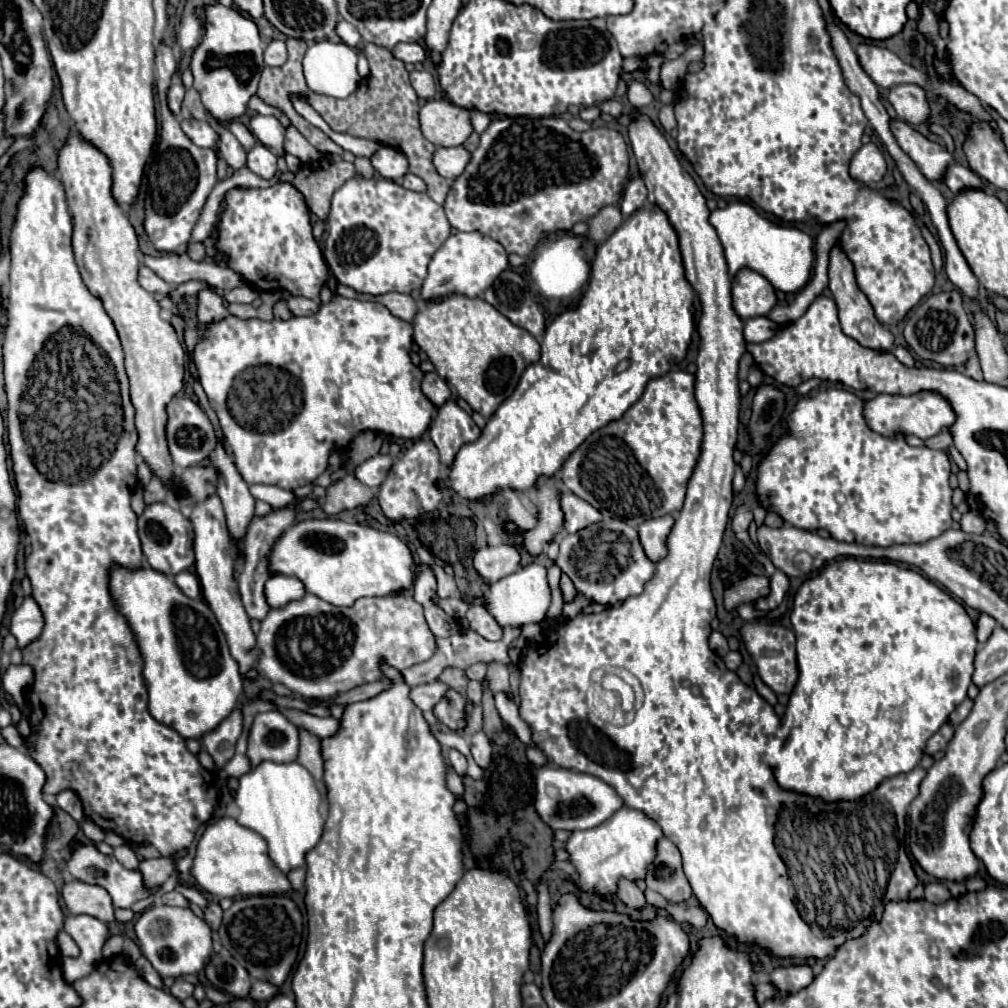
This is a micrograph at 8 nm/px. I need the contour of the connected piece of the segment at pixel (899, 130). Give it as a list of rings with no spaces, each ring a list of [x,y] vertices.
[[[890,119],[890,131],[894,133],[900,149],[918,165],[918,169],[928,181],[940,181],[944,169],[954,163],[954,157],[942,145],[928,141],[906,121]]]

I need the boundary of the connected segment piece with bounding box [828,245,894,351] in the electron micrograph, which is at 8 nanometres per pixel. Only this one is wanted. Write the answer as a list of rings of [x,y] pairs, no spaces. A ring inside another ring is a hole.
[[[834,245],[830,249],[830,265],[828,265],[828,279],[830,279],[830,291],[832,291],[832,297],[838,305],[838,311],[840,311],[840,325],[842,325],[842,331],[856,339],[858,343],[862,343],[864,347],[872,347],[872,349],[880,349],[880,351],[888,351],[892,349],[894,345],[894,337],[888,329],[884,329],[878,319],[874,317],[874,311],[872,311],[872,305],[868,303],[866,295],[858,289],[856,285],[856,279],[854,279],[854,267],[850,263],[850,259],[846,257],[844,249],[840,245]]]

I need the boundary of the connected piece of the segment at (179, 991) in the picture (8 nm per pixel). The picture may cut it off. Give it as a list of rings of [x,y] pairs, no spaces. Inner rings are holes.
[[[182,979],[174,981],[174,985],[170,987],[170,993],[172,993],[176,999],[180,999],[180,1001],[192,997],[192,991],[194,991],[194,985],[188,983],[188,981],[182,981]]]

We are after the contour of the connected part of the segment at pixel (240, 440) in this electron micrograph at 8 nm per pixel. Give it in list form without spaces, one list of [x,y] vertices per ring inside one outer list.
[[[336,295],[330,303],[320,305],[320,311],[310,317],[292,317],[288,321],[280,321],[280,319],[262,321],[262,319],[238,319],[234,315],[228,315],[222,321],[208,323],[204,329],[204,339],[196,343],[194,363],[200,375],[200,383],[208,395],[208,401],[220,419],[224,437],[234,451],[236,469],[240,471],[242,479],[250,485],[270,483],[282,489],[298,489],[306,483],[312,483],[318,475],[326,471],[328,455],[334,447],[346,447],[362,431],[382,431],[396,439],[418,439],[428,429],[436,407],[420,389],[420,381],[424,373],[410,361],[410,345],[412,345],[412,325],[394,317],[384,305]]]

